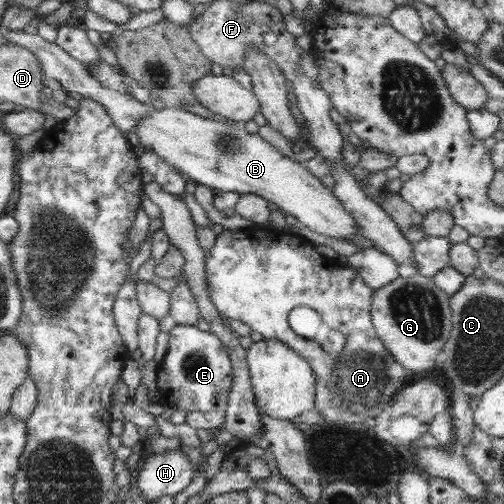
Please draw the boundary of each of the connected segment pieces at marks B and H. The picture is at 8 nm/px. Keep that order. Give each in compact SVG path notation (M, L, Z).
M153 108L152 114L146 117L133 132L140 135L140 144L147 152L161 156L185 174L188 179L192 179L195 183L206 186L214 192L238 192L260 196L267 202L273 203L284 214L292 215L299 223L319 235L344 241L346 241L346 237L357 235L351 216L348 216L339 200L315 176L307 172L303 164L277 152L257 133L248 134L243 130L241 124L228 126L228 124L215 122L215 120L201 118L193 112L187 112L184 108L167 108L166 110Z
M173 449L146 455L138 474L137 487L151 502L165 496L173 497L191 486L195 464L183 450Z

